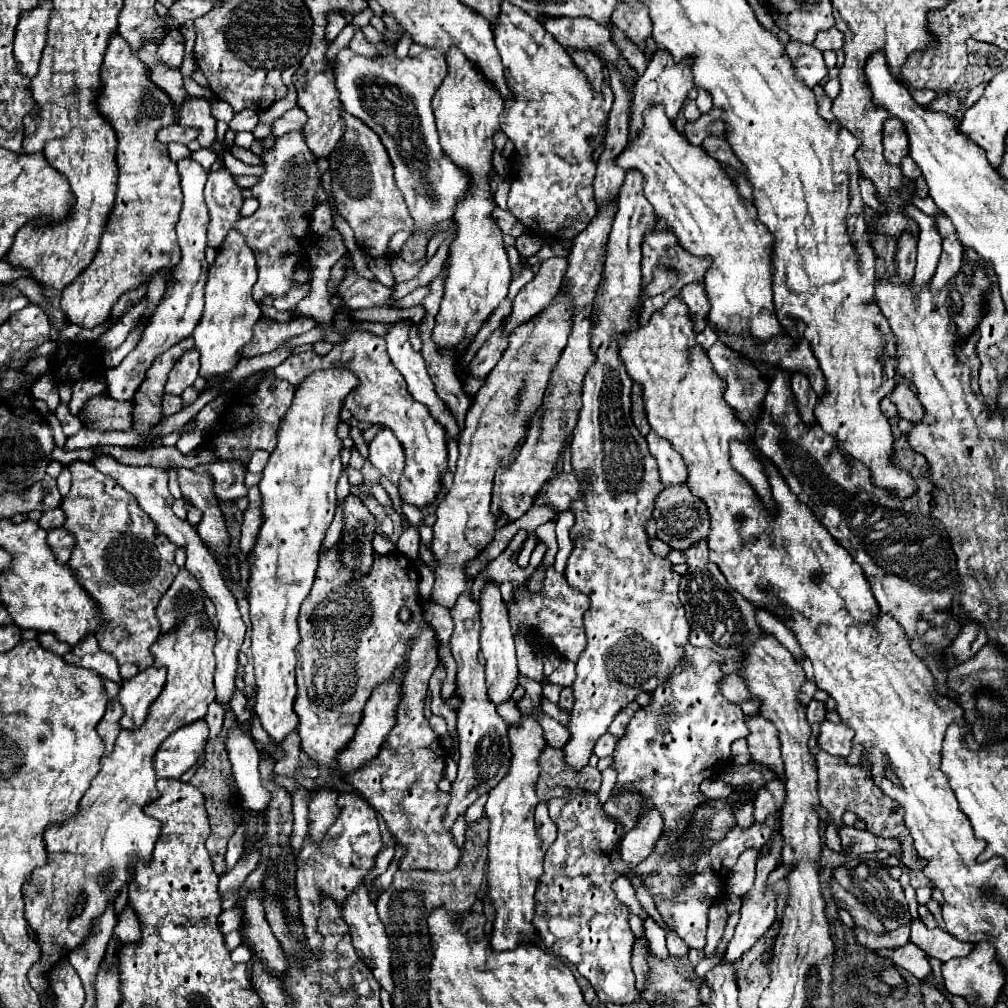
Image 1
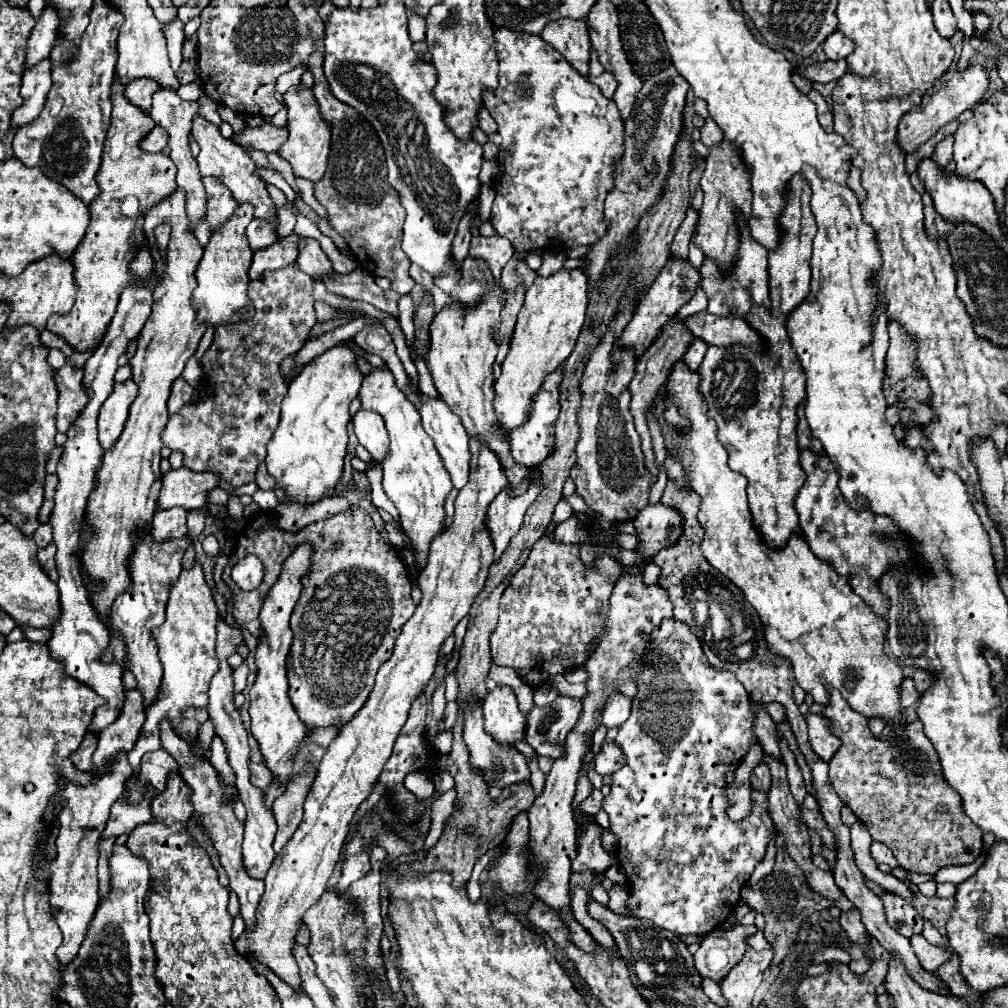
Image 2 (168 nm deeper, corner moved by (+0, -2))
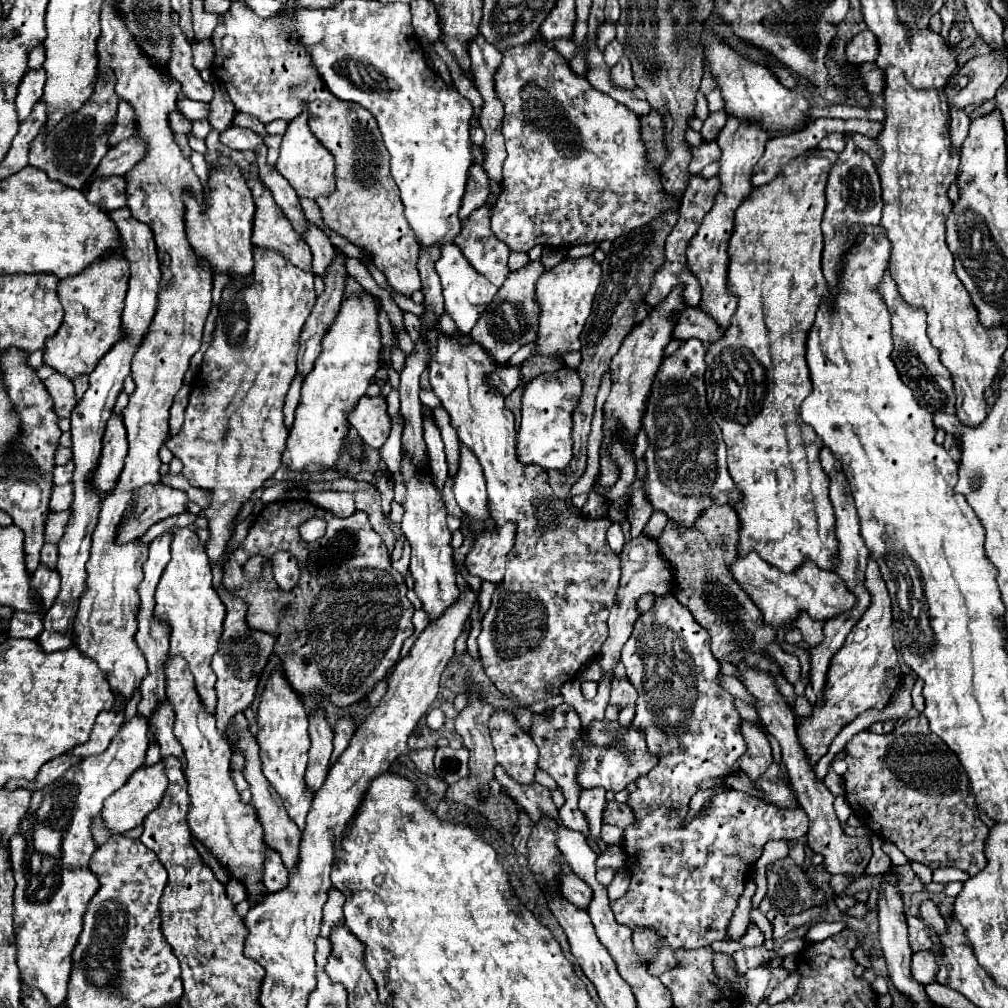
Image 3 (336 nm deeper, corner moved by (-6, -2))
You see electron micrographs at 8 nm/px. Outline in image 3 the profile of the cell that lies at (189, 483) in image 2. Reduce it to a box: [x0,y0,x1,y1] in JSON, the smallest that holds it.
[116,483,188,545]

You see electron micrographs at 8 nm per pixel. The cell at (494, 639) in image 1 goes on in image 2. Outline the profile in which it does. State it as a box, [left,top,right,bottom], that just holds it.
[484,683,526,743]

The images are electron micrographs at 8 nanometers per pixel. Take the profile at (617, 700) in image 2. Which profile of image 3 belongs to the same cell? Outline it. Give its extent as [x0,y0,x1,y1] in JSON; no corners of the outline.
[610,677,638,707]

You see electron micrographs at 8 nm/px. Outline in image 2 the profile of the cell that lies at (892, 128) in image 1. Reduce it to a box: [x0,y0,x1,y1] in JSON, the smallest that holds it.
[898,65,988,153]

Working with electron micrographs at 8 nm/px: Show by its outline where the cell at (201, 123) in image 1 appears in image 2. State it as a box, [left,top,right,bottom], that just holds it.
[192,115,276,219]

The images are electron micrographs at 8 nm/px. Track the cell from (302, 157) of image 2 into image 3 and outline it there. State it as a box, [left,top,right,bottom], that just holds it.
[276,111,334,199]

